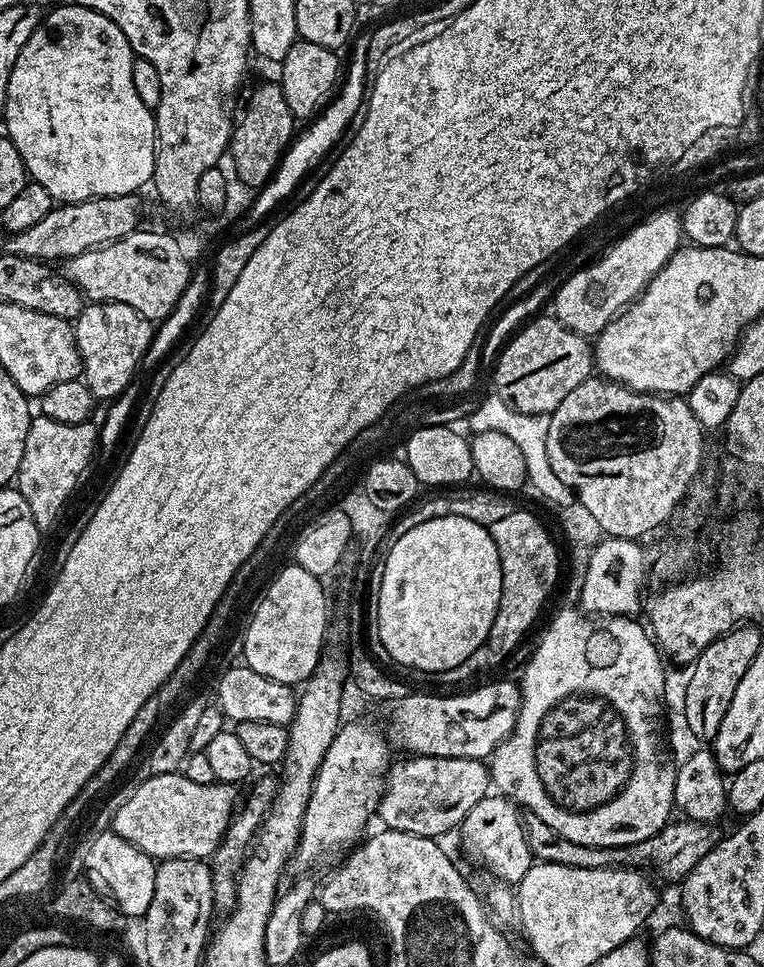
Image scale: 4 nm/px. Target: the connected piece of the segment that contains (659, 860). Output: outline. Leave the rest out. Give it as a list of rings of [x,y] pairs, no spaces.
[[[525,811],[522,816],[526,842],[530,846],[533,857],[542,864],[561,864],[571,868],[634,868],[643,869],[649,864],[664,880],[683,882],[710,854],[710,850],[722,839],[722,832],[716,829],[715,823],[707,820],[690,820],[687,818],[673,819],[664,825],[659,832],[637,844],[627,844],[625,848],[603,848],[602,846],[582,846],[582,842],[570,842],[570,838],[562,838],[558,830],[546,826],[538,814]]]

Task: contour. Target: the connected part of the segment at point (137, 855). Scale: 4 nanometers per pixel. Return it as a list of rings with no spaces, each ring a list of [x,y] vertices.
[[[105,830],[100,832],[88,844],[88,853],[84,856],[86,879],[97,893],[105,900],[111,902],[117,909],[130,917],[142,918],[146,910],[150,910],[150,902],[154,902],[154,878],[156,877],[157,861],[147,856],[138,846],[126,842],[117,832]]]

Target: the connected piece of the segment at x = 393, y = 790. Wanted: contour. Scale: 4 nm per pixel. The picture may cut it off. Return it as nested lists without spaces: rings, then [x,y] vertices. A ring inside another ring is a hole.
[[[417,756],[404,758],[401,764],[393,763],[386,773],[384,792],[380,796],[378,820],[385,829],[393,832],[409,832],[419,836],[441,838],[448,831],[459,829],[461,822],[482,802],[490,792],[490,768],[483,760],[470,758],[438,758],[437,756]]]

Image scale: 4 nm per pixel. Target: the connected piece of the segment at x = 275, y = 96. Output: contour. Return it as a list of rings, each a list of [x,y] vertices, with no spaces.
[[[279,82],[260,84],[248,96],[248,105],[244,113],[238,116],[232,130],[232,139],[228,142],[227,155],[232,156],[231,171],[248,188],[260,190],[271,180],[281,157],[293,139],[292,131],[298,127],[290,106],[286,106],[286,94],[282,94]]]

